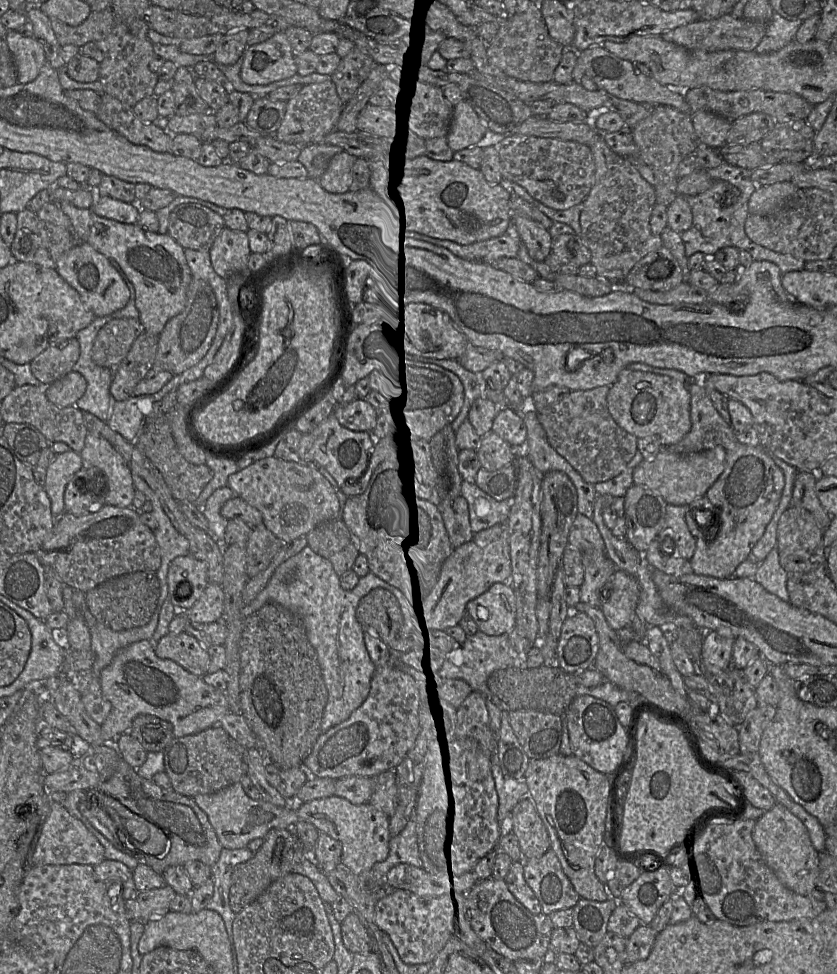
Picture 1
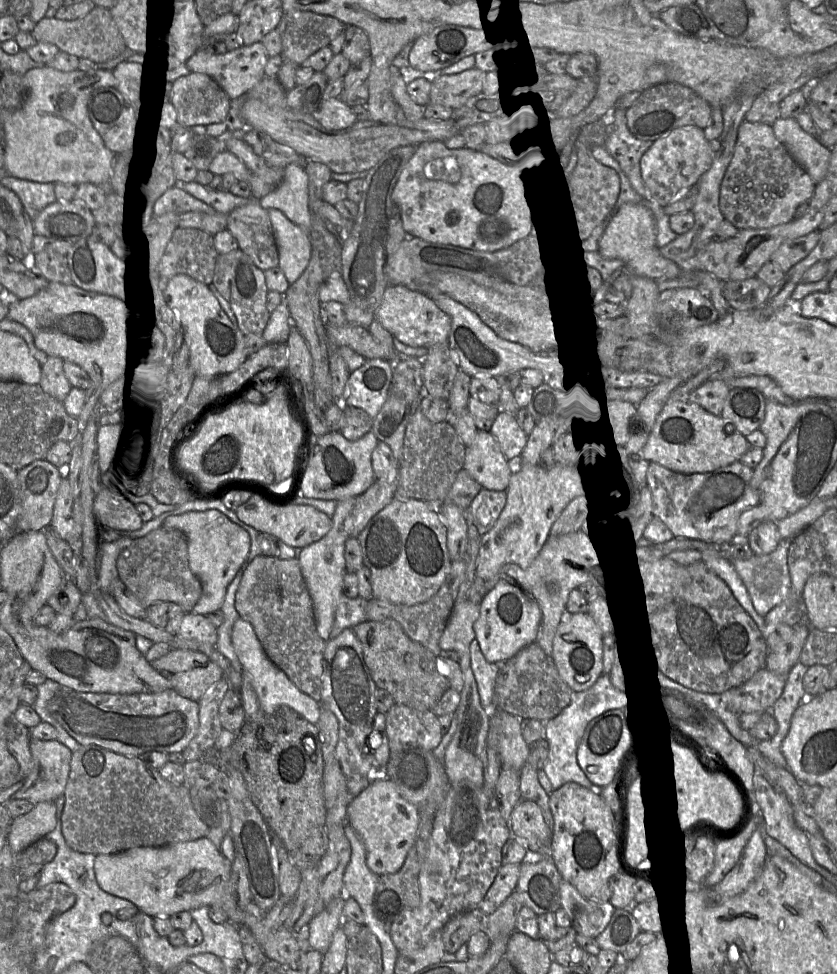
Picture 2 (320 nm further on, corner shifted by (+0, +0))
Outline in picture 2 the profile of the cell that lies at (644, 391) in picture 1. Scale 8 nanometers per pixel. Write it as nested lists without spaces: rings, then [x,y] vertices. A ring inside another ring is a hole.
[[[688,398],[669,399],[648,435],[642,457],[674,472],[704,473],[741,460],[751,447],[731,421],[711,414]]]

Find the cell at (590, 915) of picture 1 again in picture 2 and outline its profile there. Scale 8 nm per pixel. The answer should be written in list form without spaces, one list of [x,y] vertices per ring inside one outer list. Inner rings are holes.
[[[568,881],[560,884],[561,908],[566,912],[571,927],[577,934],[596,938],[609,923],[614,908],[608,902],[595,902],[585,898]]]

